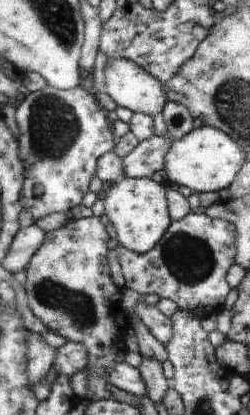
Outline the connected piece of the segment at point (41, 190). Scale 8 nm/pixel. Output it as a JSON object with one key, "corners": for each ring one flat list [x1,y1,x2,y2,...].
{"corners":[[47,85,41,90,25,95,24,100,16,107,16,125,20,129,19,157,23,160,24,171,27,172,22,197,24,209,38,221,51,213,67,213,72,207,80,205,82,197,90,187,90,181,96,175,96,161,114,147,110,123,100,111,96,99,80,87,59,90]]}

